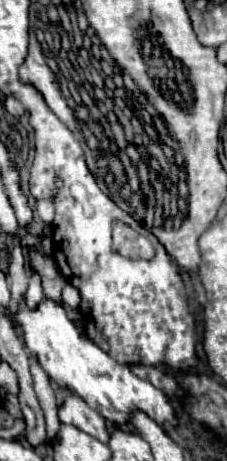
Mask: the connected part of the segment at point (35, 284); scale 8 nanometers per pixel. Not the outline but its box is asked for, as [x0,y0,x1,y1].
[26,271,44,307]

